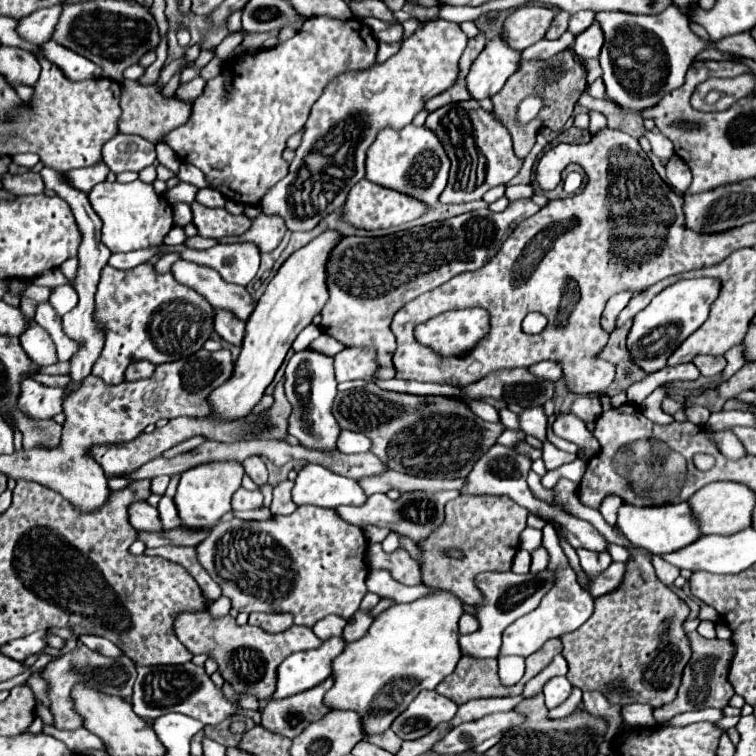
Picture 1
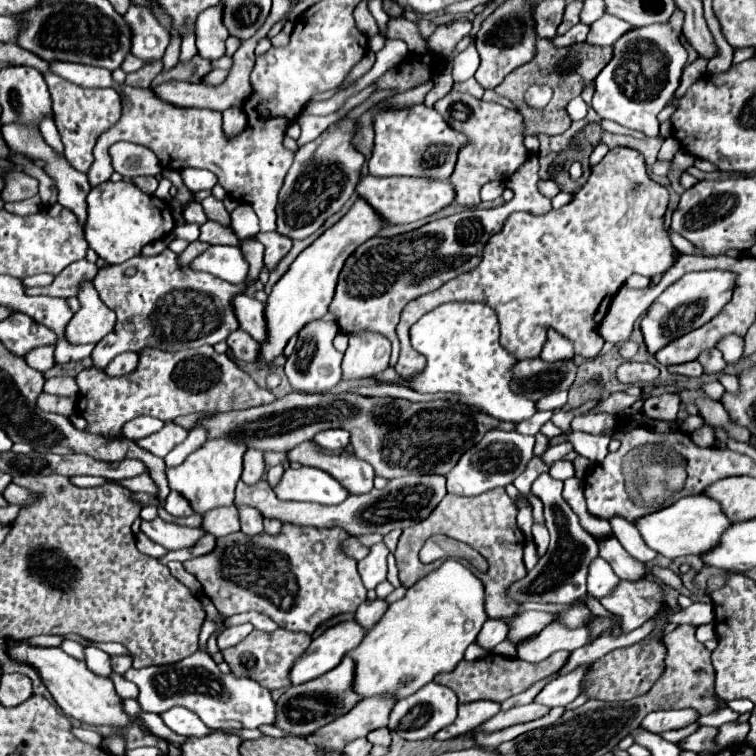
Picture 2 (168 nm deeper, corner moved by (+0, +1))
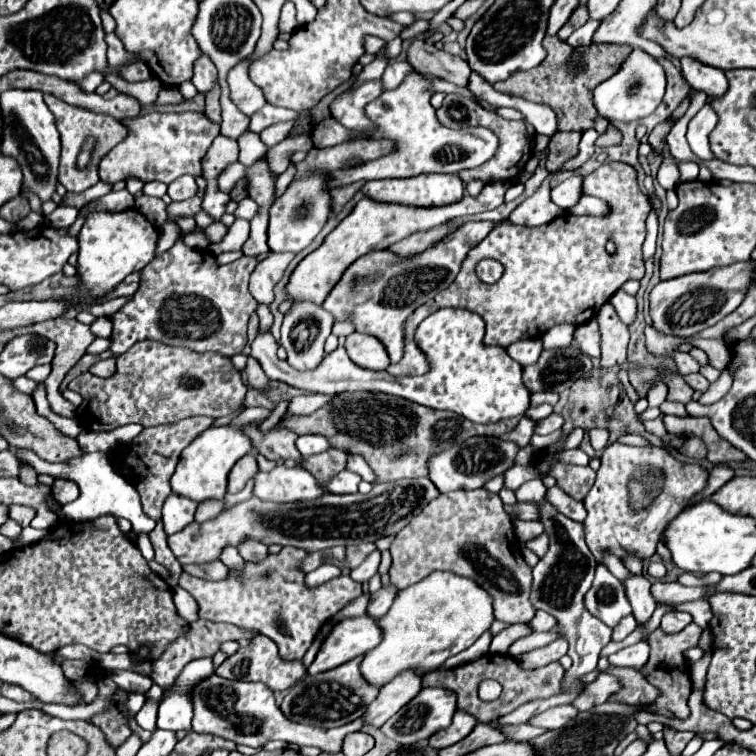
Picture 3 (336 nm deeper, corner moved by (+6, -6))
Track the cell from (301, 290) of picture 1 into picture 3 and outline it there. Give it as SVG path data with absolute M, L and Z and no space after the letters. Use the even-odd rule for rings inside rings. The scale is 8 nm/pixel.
M510 181L508 183L488 183L488 185L484 185L484 189L478 197L464 195L460 199L460 203L446 205L440 209L418 209L418 207L404 207L404 205L394 205L394 203L376 203L376 201L364 197L354 205L352 213L324 239L324 243L298 263L298 267L290 275L286 293L294 303L310 301L310 303L322 305L324 299L328 297L328 291L332 291L332 287L342 277L346 267L352 261L356 261L358 257L362 257L364 253L370 253L372 249L386 249L416 231L428 231L440 223L454 219L454 217L466 217L466 215L490 211L504 203L504 193L508 187L510 187Z

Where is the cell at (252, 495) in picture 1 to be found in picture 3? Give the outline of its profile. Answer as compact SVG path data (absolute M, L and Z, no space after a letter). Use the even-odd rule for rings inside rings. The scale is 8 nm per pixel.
M248 537L248 539L240 541L238 551L240 551L244 561L260 561L260 559L264 559L264 555L268 555L268 547L254 537Z

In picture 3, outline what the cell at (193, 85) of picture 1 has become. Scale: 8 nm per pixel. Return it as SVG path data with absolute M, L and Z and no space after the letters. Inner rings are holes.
M240 61L232 71L228 71L226 83L230 89L230 99L244 115L254 115L258 109L266 105L266 99L258 87L252 87L252 81L248 79L248 65L250 61Z

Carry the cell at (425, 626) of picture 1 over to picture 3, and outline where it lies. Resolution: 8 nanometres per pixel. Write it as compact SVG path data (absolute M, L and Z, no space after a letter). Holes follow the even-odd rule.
M436 571L420 583L398 591L390 611L378 621L382 643L364 655L360 671L374 687L384 687L408 669L416 671L416 675L426 675L440 669L448 657L474 645L490 629L492 621L492 597L478 583L452 571Z

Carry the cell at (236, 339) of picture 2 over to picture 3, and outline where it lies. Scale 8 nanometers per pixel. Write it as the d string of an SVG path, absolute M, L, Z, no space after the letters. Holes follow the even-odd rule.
M248 355L248 363L246 363L246 369L244 369L244 375L246 375L248 383L254 385L256 389L264 389L264 387L268 387L268 377L264 375L260 363L258 363L252 355Z

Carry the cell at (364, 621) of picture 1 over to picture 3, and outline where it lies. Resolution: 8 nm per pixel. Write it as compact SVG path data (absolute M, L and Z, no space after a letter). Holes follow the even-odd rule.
M390 585L390 587L382 587L380 591L376 591L376 593L372 593L370 595L370 603L368 603L368 615L372 617L372 619L380 619L380 617L384 617L386 615L386 611L390 609L390 605L392 605L392 601L394 601L394 597L396 597L396 589Z

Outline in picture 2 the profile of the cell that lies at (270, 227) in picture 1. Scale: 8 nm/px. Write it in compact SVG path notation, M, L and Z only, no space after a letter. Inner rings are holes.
M268 232L268 234L256 234L258 240L264 244L264 266L268 272L274 272L274 268L280 264L280 260L290 252L292 240L278 234L278 232Z

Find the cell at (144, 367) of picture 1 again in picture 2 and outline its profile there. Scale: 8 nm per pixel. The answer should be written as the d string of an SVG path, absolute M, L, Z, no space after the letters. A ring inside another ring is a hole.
M124 352L120 354L118 358L114 358L106 368L104 372L108 376L124 376L124 374L130 374L138 364L138 354L136 352Z

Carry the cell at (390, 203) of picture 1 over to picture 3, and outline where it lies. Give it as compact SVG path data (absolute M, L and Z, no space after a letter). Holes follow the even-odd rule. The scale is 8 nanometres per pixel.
M418 175L412 179L368 181L360 191L380 203L444 207L462 199L464 185L456 179L456 175Z

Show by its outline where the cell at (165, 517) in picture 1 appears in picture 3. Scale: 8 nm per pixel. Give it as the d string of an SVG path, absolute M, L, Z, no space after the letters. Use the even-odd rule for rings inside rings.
M182 495L166 497L162 507L162 521L166 535L172 535L184 529L188 523L192 523L194 513L196 513L196 503L192 503L192 499L184 499Z

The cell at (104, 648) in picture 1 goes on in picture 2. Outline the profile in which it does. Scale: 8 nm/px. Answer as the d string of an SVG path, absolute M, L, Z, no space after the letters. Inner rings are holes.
M112 656L112 670L116 674L124 674L130 666L132 666L132 658L130 656Z

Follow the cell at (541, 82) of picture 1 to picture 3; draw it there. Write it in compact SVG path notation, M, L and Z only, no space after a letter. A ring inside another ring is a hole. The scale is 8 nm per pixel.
M546 37L544 49L548 57L538 67L530 71L516 71L508 79L494 83L494 89L552 107L558 119L558 131L584 131L594 127L594 117L598 115L592 107L592 89L616 73L616 67L620 67L630 47L588 45L574 49L558 37Z

